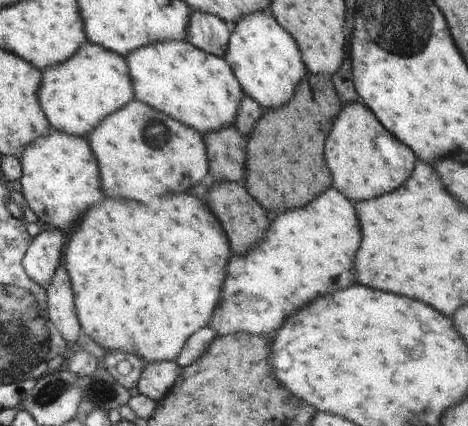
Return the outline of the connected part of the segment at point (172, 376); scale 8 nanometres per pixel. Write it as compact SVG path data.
M156 361L145 364L137 387L140 393L159 401L176 382L182 368L176 361Z

